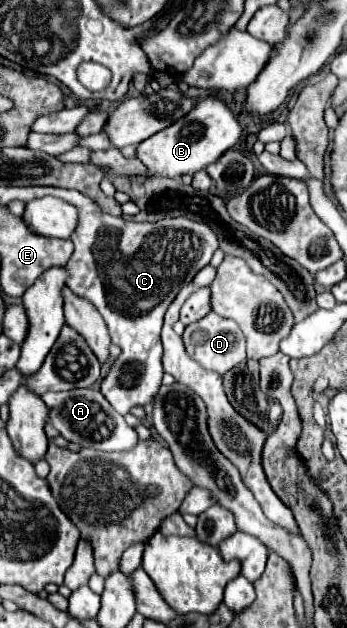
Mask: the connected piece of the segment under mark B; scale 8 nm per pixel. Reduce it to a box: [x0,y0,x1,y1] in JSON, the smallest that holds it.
[137,97,243,177]

